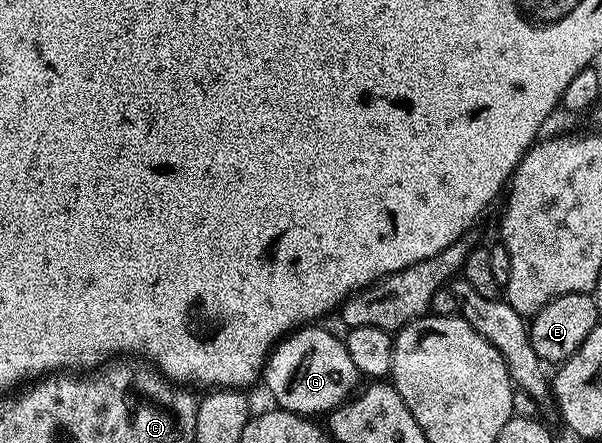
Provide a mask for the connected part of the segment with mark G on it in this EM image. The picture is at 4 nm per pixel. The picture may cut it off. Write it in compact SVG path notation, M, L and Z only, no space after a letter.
M324 326L295 329L278 341L276 347L268 353L264 361L262 384L268 387L277 409L299 416L320 418L333 412L338 405L345 404L357 391L362 377L343 339L320 327Z

